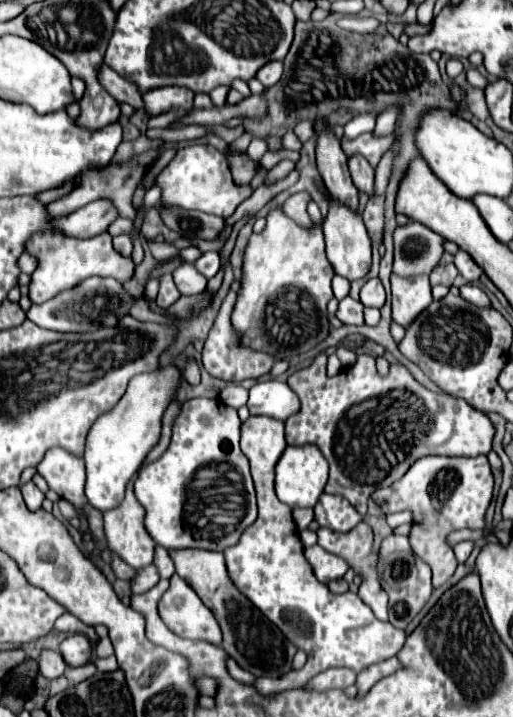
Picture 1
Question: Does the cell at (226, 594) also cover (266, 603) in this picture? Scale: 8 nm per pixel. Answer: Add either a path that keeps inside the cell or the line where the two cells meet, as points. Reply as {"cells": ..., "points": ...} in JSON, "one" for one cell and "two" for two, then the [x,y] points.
{"cells":"two","points":[[224,552],[227,573],[233,585],[247,599],[250,599],[251,603],[271,623],[274,623],[290,642],[293,642],[298,647],[298,650]]}

